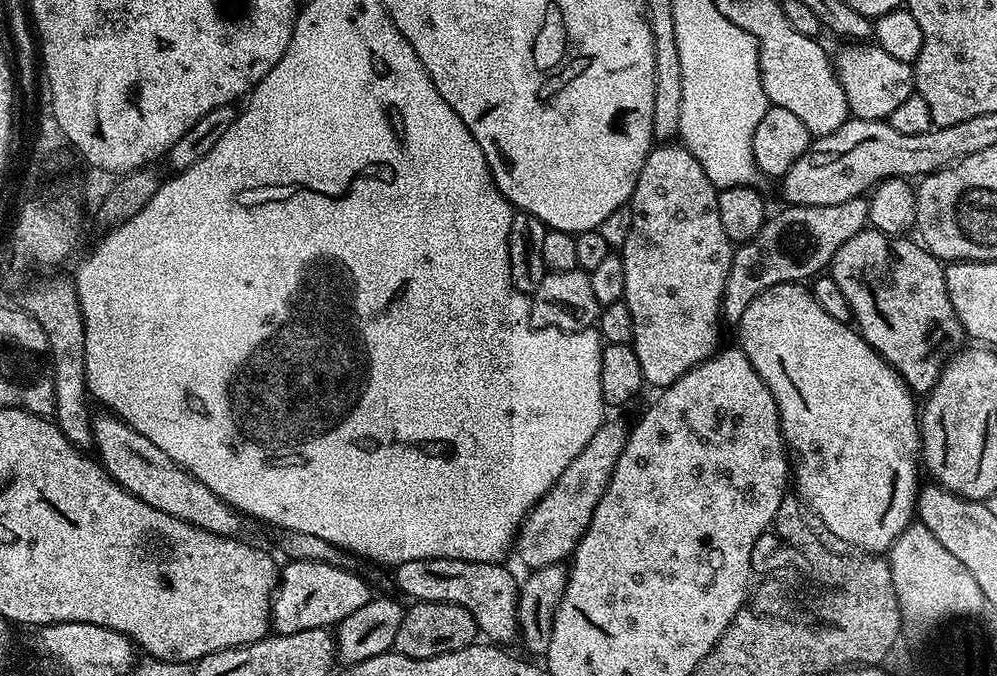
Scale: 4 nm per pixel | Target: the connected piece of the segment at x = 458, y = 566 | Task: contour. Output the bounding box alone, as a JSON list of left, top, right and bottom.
[395,556,518,646]

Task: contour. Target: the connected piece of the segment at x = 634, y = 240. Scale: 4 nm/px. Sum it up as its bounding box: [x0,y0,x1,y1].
[622,142,734,390]

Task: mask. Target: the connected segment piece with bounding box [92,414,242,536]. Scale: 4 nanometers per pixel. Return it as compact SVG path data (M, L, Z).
M97 415L92 422L94 448L95 451L100 451L98 459L112 479L118 481L130 494L142 498L142 502L154 506L154 510L162 510L174 518L182 518L219 536L236 536L239 533L241 513L220 500L218 494L210 490L210 486L202 486L198 478L191 476L185 468L179 468L169 456L162 454L162 450L158 450L158 446L150 442L150 438L130 428L119 416L104 415L108 416Z

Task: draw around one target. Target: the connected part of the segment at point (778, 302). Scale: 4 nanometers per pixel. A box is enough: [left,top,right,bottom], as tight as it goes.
[738,283,922,554]

